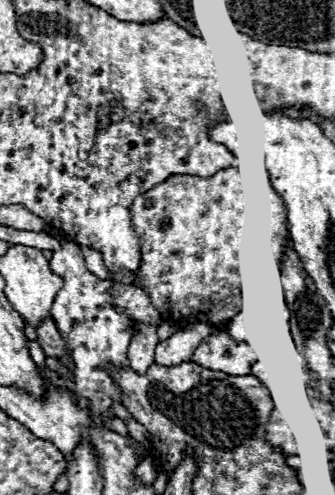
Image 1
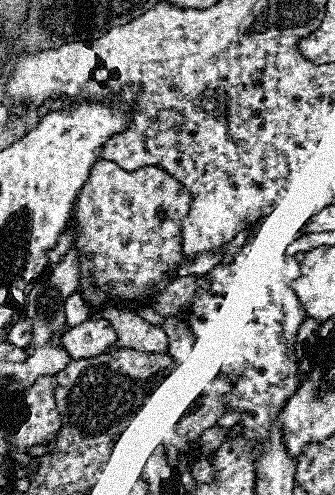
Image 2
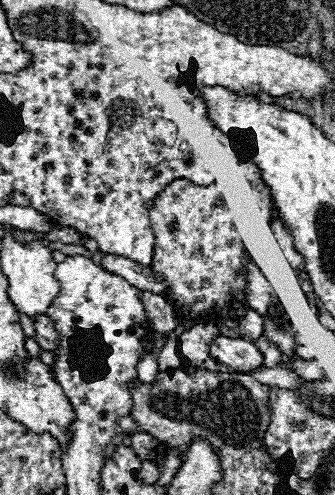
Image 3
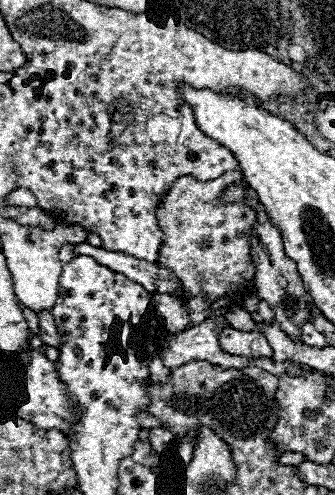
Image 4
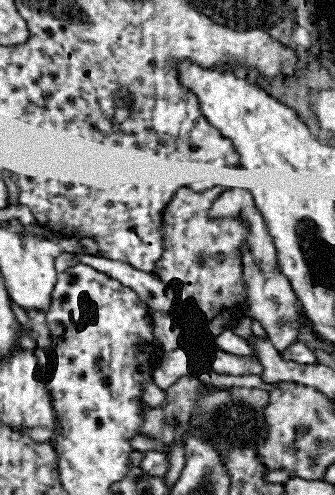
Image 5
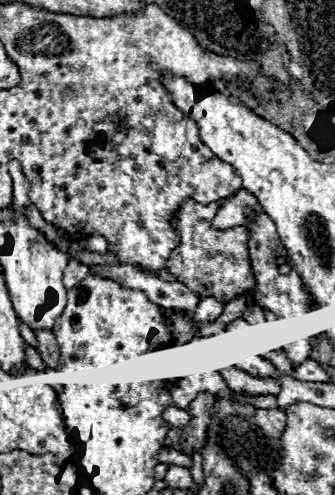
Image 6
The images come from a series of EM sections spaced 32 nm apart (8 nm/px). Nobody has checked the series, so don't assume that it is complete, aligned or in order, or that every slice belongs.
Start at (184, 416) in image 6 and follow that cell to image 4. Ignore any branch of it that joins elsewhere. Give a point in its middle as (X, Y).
(158, 375)

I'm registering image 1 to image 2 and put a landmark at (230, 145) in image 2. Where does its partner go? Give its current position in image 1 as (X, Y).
(92, 157)

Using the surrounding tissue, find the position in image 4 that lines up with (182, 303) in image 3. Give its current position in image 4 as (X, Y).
(193, 297)

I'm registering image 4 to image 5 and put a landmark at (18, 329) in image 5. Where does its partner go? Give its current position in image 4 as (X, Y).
(21, 326)

